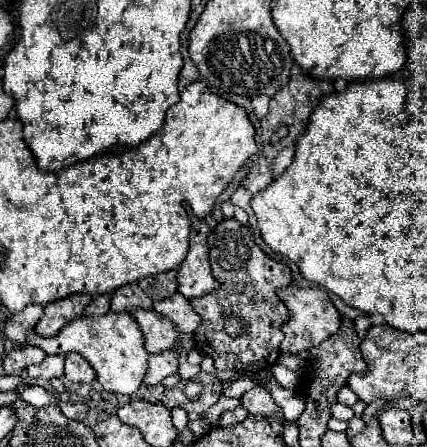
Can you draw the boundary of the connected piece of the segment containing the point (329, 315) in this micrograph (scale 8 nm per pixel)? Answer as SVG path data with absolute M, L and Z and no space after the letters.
M289 285L277 291L277 295L281 297L281 301L287 305L291 319L281 327L281 331L285 333L285 341L281 341L281 351L283 353L305 353L311 347L319 347L319 343L323 343L325 339L329 339L333 333L339 331L341 325L341 315L335 309L335 305L331 303L327 291L323 289L313 289L313 287L297 287L297 285Z

